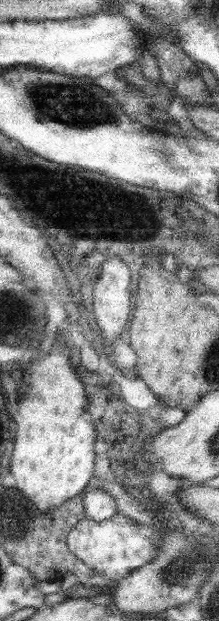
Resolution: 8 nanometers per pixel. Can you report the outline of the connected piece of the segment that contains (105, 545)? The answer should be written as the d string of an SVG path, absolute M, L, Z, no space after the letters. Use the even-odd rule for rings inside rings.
M115 513L105 521L79 520L66 535L69 553L78 561L93 569L111 585L123 580L129 573L146 565L157 549L154 537L147 538L137 532L137 523L129 517Z

